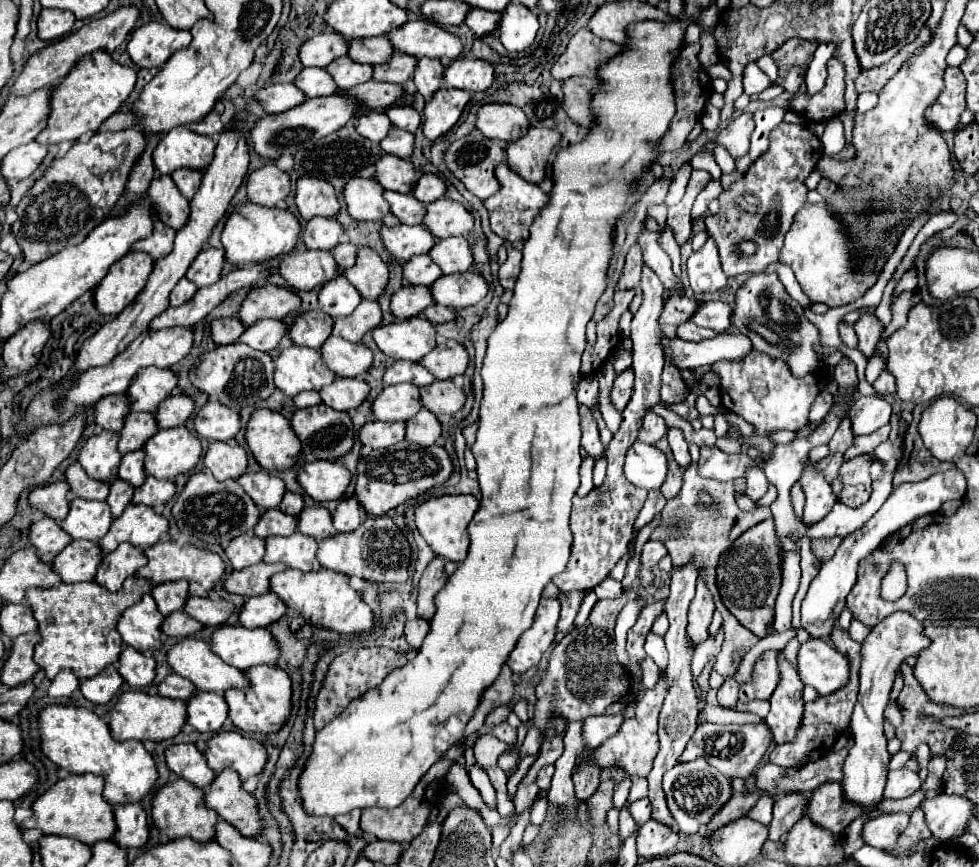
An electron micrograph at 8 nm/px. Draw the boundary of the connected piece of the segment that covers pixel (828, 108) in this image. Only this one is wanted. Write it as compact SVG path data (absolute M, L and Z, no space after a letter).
M831 58L827 64L827 82L819 94L809 96L806 93L796 95L791 101L791 110L801 112L805 118L821 122L825 118L839 116L845 110L845 68L837 58Z

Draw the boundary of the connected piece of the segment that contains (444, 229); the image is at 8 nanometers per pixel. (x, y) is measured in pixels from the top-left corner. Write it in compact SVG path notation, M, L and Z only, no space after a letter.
M439 198L425 206L423 226L435 238L467 236L473 228L473 214L455 200Z

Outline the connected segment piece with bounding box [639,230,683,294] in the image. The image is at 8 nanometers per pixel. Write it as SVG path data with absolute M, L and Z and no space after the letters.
M651 230L641 232L639 244L641 244L641 250L643 250L643 262L659 276L665 290L677 290L677 292L683 294L683 284L673 274L671 260L667 258L665 250L657 244L657 238L659 238L659 232L651 232Z

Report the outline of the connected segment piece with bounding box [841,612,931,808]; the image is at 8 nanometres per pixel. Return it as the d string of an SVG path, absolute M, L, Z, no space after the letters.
M895 612L887 620L879 622L869 636L861 644L861 688L859 688L859 700L855 704L855 712L851 718L851 736L853 736L853 748L847 754L845 766L843 766L843 798L847 802L853 802L857 806L869 808L875 806L883 798L883 786L887 778L887 764L889 764L889 752L887 752L887 740L883 734L883 710L889 702L889 692L895 680L895 672L899 666L909 658L927 648L931 642L923 636L923 624L917 622L907 612Z

